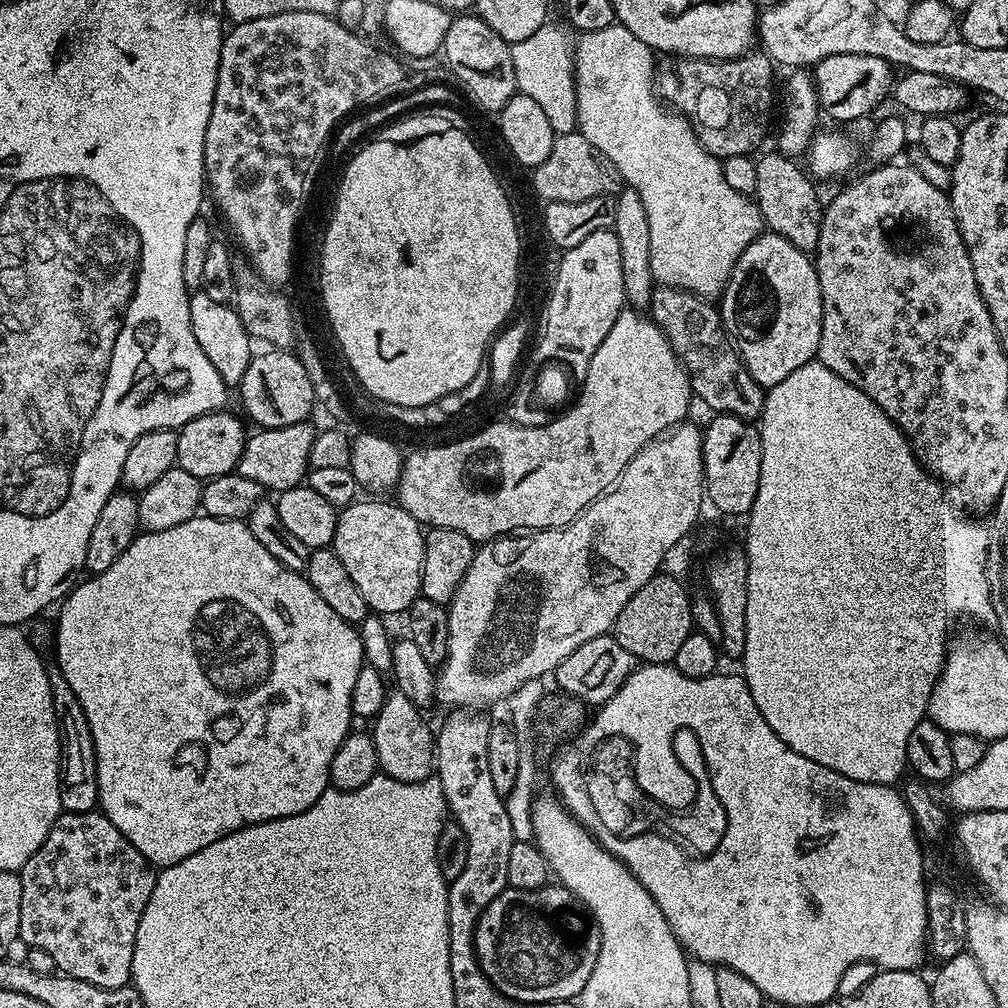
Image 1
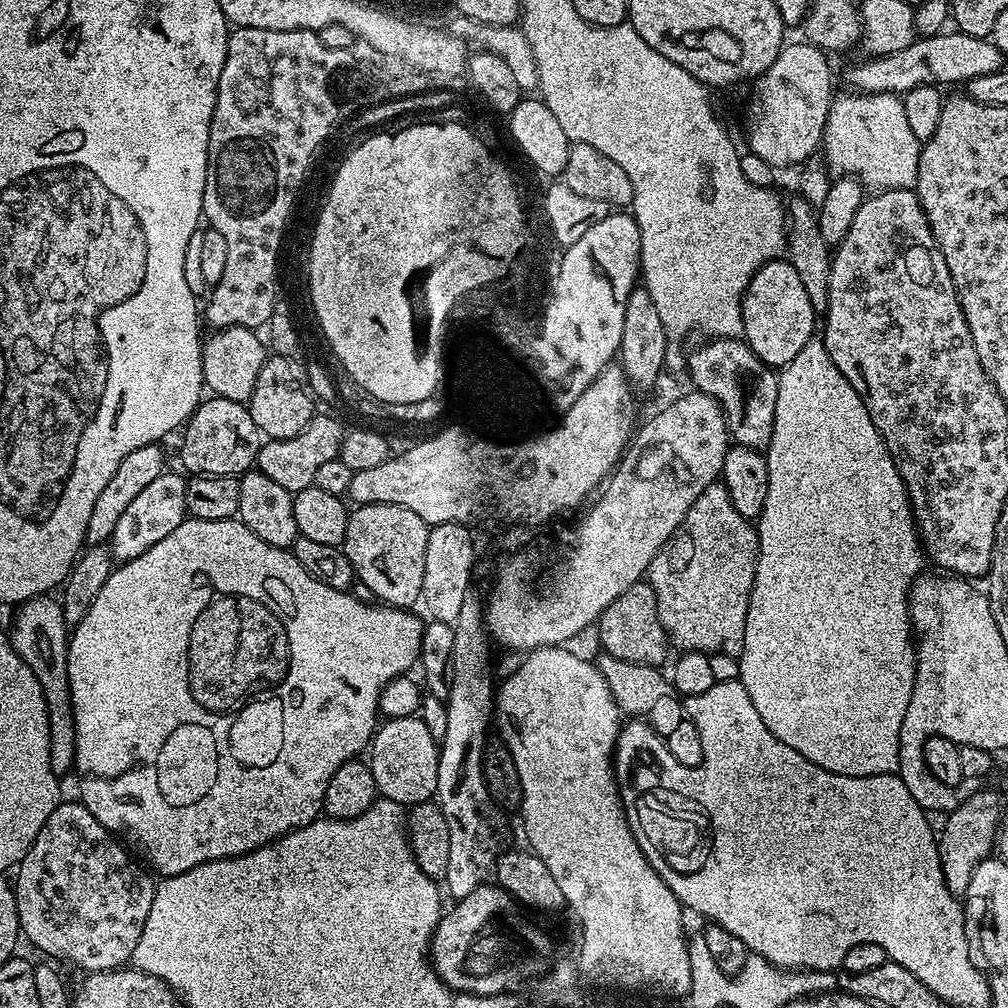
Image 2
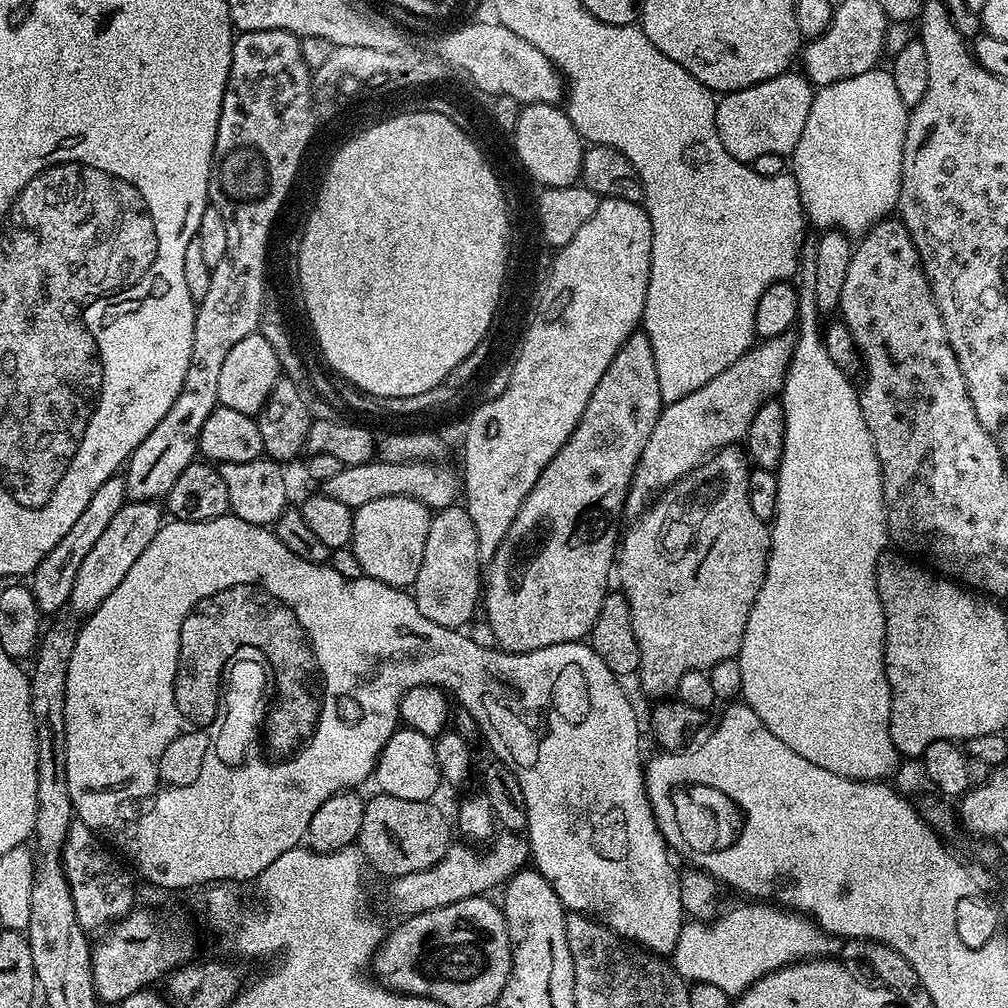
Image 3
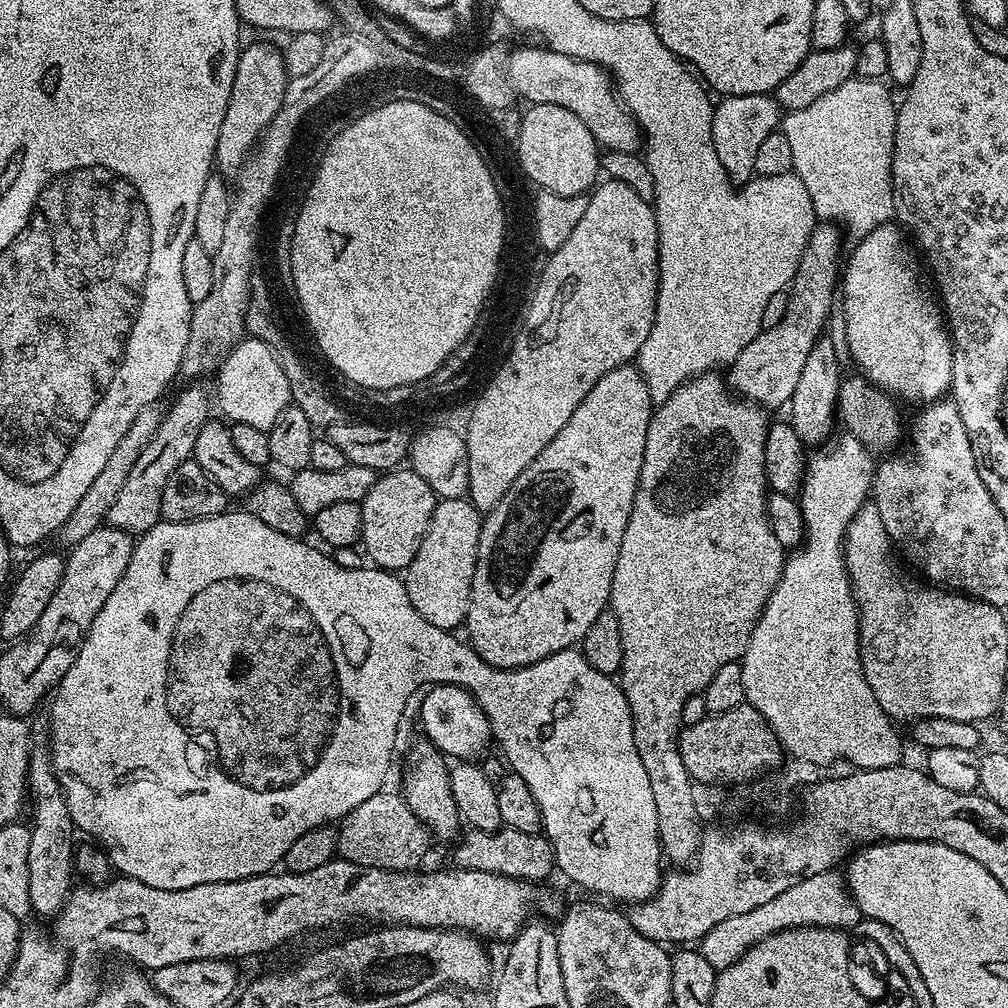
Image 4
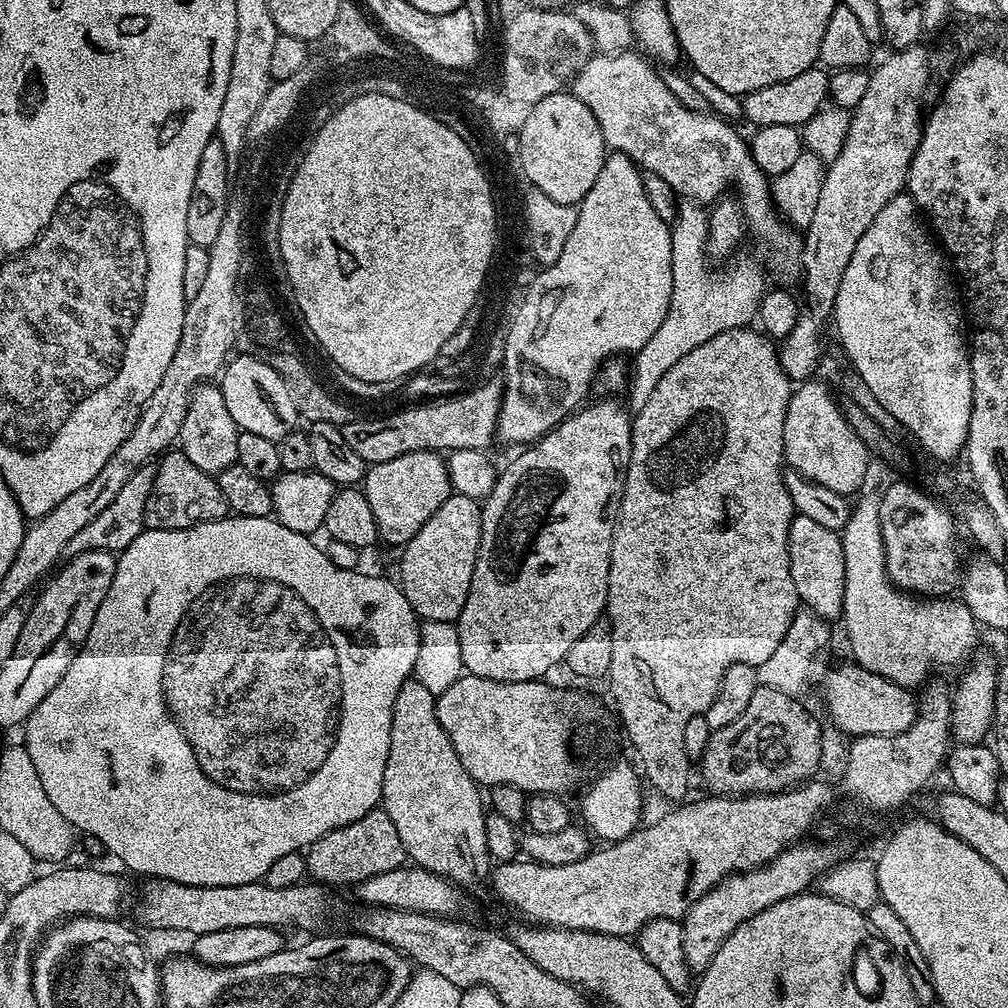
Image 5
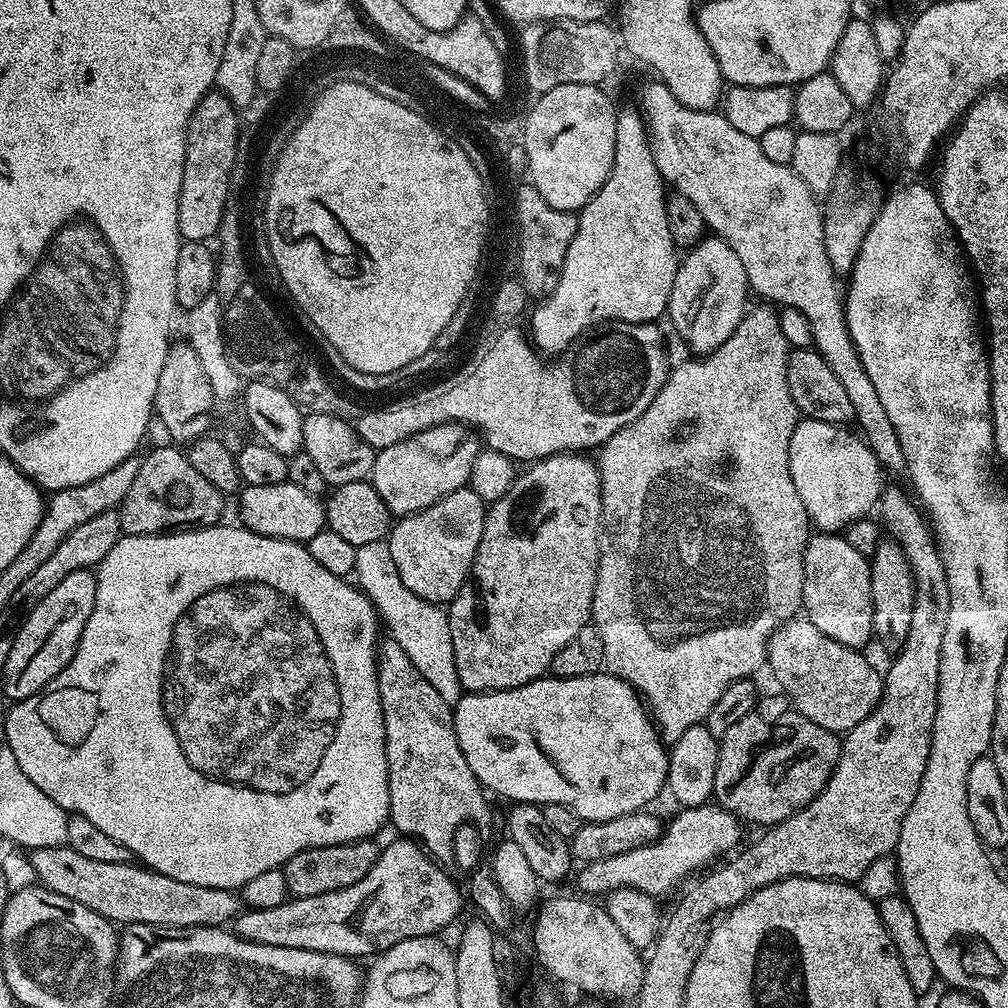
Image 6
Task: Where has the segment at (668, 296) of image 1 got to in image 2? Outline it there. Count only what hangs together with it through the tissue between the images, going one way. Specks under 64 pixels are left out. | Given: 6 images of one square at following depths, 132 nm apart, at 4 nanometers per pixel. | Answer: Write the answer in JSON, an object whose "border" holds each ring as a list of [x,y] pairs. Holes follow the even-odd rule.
{"border":[[[712,338],[701,348],[696,348],[686,360],[687,375],[692,375],[691,387],[698,392],[704,392],[710,398],[714,398],[720,404],[724,412],[728,435],[735,443],[757,450],[767,449],[768,443],[774,434],[774,406],[778,406],[778,386],[780,377],[767,364],[760,361],[754,353],[748,349],[747,344],[740,338]]]}

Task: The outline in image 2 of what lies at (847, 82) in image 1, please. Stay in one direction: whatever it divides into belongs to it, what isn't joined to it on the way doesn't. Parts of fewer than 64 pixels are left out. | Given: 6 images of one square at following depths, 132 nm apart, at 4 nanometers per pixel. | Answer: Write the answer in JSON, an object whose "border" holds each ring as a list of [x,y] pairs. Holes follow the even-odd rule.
{"border":[[[945,30],[936,36],[921,36],[906,50],[898,50],[889,56],[865,59],[865,64],[856,64],[848,72],[849,89],[857,93],[890,92],[903,94],[914,86],[923,84],[963,85],[982,74],[994,74],[1005,67],[1006,57],[991,39],[971,36],[959,30]]]}

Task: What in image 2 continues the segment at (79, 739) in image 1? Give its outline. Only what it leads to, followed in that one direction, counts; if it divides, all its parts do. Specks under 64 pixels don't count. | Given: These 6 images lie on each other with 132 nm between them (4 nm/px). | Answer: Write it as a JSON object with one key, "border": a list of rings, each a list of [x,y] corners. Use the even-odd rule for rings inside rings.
{"border":[[[50,594],[35,596],[15,609],[8,637],[12,648],[42,686],[50,722],[50,766],[57,778],[64,777],[75,765],[76,731],[72,712],[72,691],[69,689],[68,641],[70,632],[59,601]]]}

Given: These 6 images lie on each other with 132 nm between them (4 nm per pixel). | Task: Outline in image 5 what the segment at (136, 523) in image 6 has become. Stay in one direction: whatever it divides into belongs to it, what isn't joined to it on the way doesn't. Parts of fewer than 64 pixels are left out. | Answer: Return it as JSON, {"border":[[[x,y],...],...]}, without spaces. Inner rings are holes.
{"border":[[[169,450],[159,457],[154,474],[154,486],[150,486],[150,498],[146,498],[145,529],[182,530],[206,522],[222,520],[230,509],[222,490],[209,473],[198,470],[190,458],[179,450]]]}

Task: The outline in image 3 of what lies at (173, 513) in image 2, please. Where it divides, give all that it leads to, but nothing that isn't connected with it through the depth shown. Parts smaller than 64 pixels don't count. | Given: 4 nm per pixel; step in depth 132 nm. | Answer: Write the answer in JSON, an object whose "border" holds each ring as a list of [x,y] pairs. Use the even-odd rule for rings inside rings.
{"border":[[[151,500],[125,502],[122,510],[118,510],[118,514],[114,514],[110,526],[106,526],[104,533],[98,537],[98,542],[94,542],[94,547],[91,548],[90,554],[86,554],[82,567],[78,570],[78,578],[74,578],[74,590],[70,601],[71,611],[76,614],[81,614],[80,612],[91,614],[94,610],[98,610],[98,606],[102,606],[102,602],[106,602],[106,598],[110,598],[110,594],[114,594],[114,590],[121,584],[122,578],[126,578],[130,566],[134,566],[134,562],[138,562],[142,550],[146,550],[146,546],[150,546],[154,534],[158,534],[160,526],[165,523],[165,520],[165,509],[159,503]]]}

